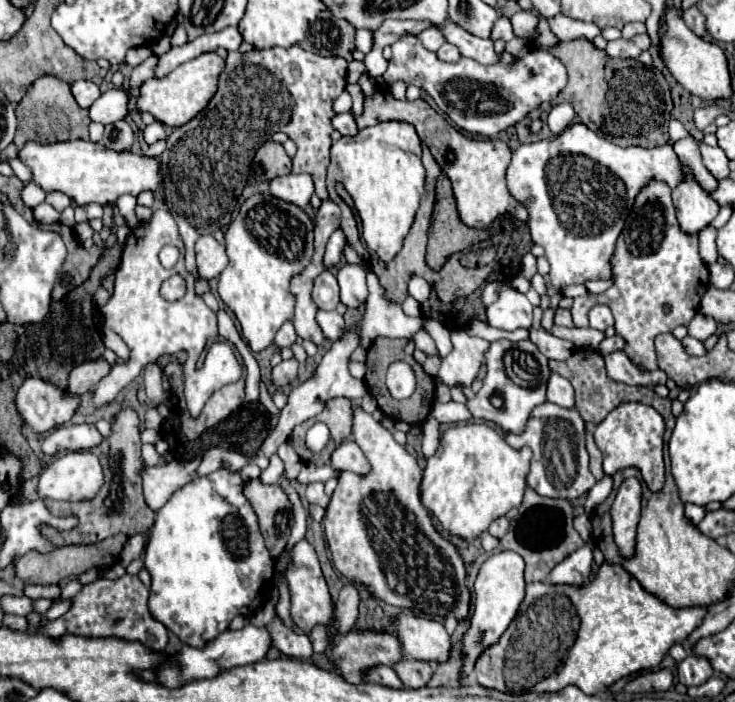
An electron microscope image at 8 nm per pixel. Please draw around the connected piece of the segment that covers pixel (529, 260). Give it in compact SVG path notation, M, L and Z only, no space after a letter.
M531 252L525 254L522 259L521 273L529 281L531 281L531 278L537 273L537 259Z

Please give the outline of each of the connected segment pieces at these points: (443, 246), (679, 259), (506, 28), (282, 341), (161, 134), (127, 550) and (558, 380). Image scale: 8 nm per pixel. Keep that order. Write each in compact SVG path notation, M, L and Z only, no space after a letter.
M442 173L436 185L436 207L432 215L426 263L432 269L440 269L450 255L482 241L484 237L488 237L488 229L472 229L458 217L450 179Z
M648 181L640 193L636 195L630 217L626 217L626 225L618 237L616 253L612 257L612 275L614 285L600 295L588 293L586 297L576 297L572 305L572 319L576 327L589 327L588 309L594 303L604 303L612 309L616 321L616 335L626 339L624 353L632 363L644 365L648 371L656 371L656 353L654 353L654 337L658 333L672 333L678 325L688 325L692 317L698 313L698 305L702 295L708 289L708 267L698 255L698 233L682 233L678 229L676 209L670 197L670 187L664 181Z
M500 17L492 29L492 37L490 39L504 39L504 41L510 41L514 39L514 33L512 33L512 25L510 25L510 19L507 17Z
M286 321L286 323L280 327L280 331L276 333L274 343L276 343L276 347L290 347L290 345L294 343L294 339L296 339L296 329L294 329L292 321Z
M154 121L152 125L148 125L148 127L144 129L144 141L146 141L148 145L156 143L158 139L166 139L166 137L168 137L168 135L166 135L166 129L164 129L164 125L158 123L158 121Z
M136 533L136 535L130 537L128 543L124 545L124 549L122 549L122 553L120 553L120 565L122 565L122 567L128 567L128 563L130 563L132 559L138 559L138 557L142 555L142 551L144 551L144 539L142 539L140 533Z
M552 373L548 379L548 401L560 405L560 407L574 407L574 389L568 379L560 377L558 373Z

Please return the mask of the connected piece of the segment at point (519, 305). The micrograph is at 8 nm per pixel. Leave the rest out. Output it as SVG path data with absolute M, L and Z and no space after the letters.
M500 285L498 299L486 307L488 325L514 331L518 327L530 327L532 323L532 303L526 295L518 293L508 285Z

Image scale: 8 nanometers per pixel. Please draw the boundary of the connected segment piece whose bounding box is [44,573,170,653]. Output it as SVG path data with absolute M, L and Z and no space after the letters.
M122 575L116 581L106 577L98 577L94 583L88 583L80 589L80 593L72 599L70 609L58 617L56 621L46 623L46 635L58 641L62 635L82 635L82 637L118 637L126 641L138 641L146 645L150 651L164 651L168 645L168 629L156 621L148 611L148 595L150 591L138 579L138 575Z

